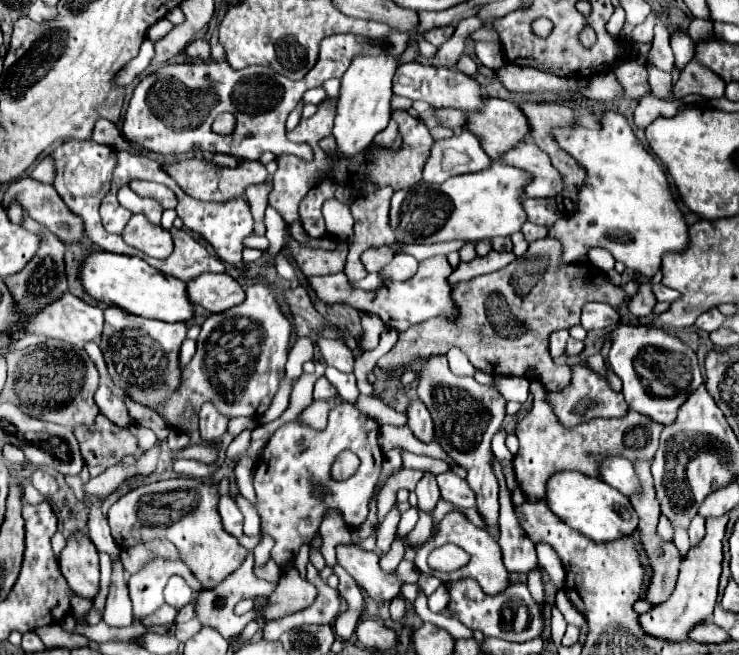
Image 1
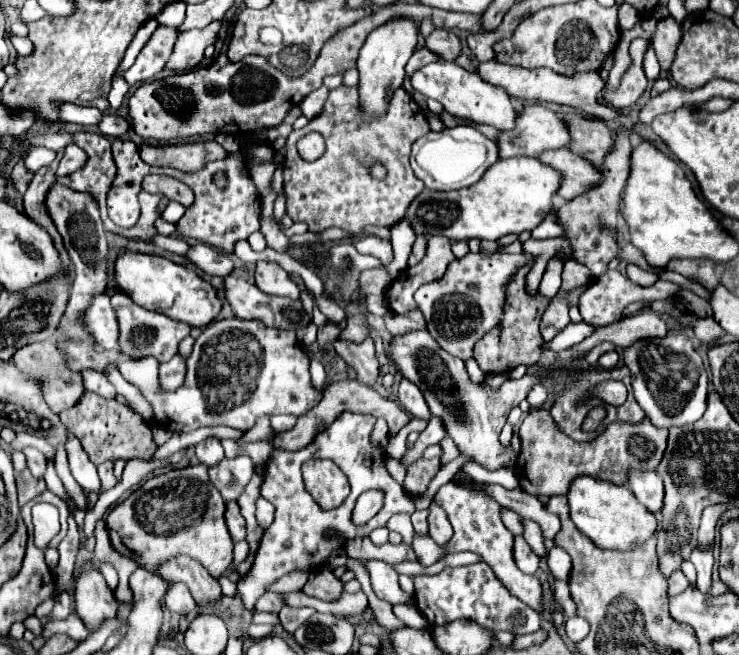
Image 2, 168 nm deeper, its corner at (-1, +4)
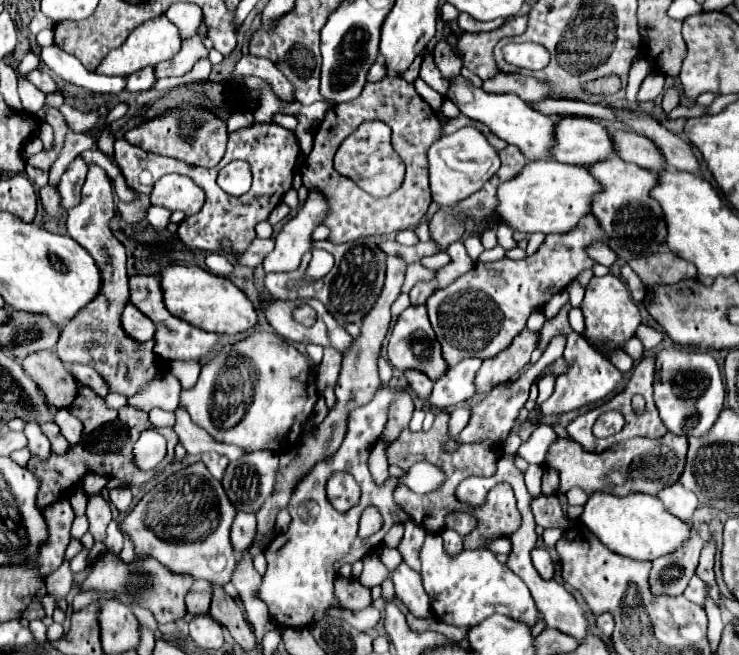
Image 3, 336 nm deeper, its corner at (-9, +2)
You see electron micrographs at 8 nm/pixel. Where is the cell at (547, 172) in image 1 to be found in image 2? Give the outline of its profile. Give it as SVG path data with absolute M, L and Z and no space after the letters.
M568 148L544 152L544 154L540 154L540 160L562 172L564 180L562 180L558 194L564 200L572 200L602 182L602 170L594 168L592 162L588 162L586 158L580 158L578 154L574 154Z

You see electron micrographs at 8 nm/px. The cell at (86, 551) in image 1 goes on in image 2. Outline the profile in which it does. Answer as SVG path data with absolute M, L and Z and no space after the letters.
M86 564L76 582L76 614L88 626L90 632L98 630L104 620L118 616L118 600L100 574L96 564Z

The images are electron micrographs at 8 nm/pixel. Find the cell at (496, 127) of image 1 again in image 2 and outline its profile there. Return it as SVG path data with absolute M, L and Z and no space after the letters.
M542 104L524 106L516 118L516 128L510 132L500 132L498 136L498 150L500 158L514 158L514 156L540 156L546 150L560 150L568 148L572 142L570 130L564 118L560 118L554 110L544 108Z

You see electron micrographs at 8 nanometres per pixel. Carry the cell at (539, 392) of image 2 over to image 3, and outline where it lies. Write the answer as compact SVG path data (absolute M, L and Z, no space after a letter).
M576 332L568 334L564 356L570 358L570 370L568 370L568 374L556 378L552 396L540 406L542 416L558 416L558 414L594 404L594 402L606 398L622 382L622 374L614 368L614 364L608 358L604 358L602 354L598 354L596 350L592 350L588 346L588 342L584 340L584 336L580 336Z

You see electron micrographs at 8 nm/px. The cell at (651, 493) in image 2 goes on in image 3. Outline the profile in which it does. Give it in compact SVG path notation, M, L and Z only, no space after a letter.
M672 484L672 486L666 486L662 488L656 498L664 504L664 508L678 516L680 520L686 520L692 516L692 512L698 508L698 500L696 496L692 496L692 492L684 490L680 484Z

